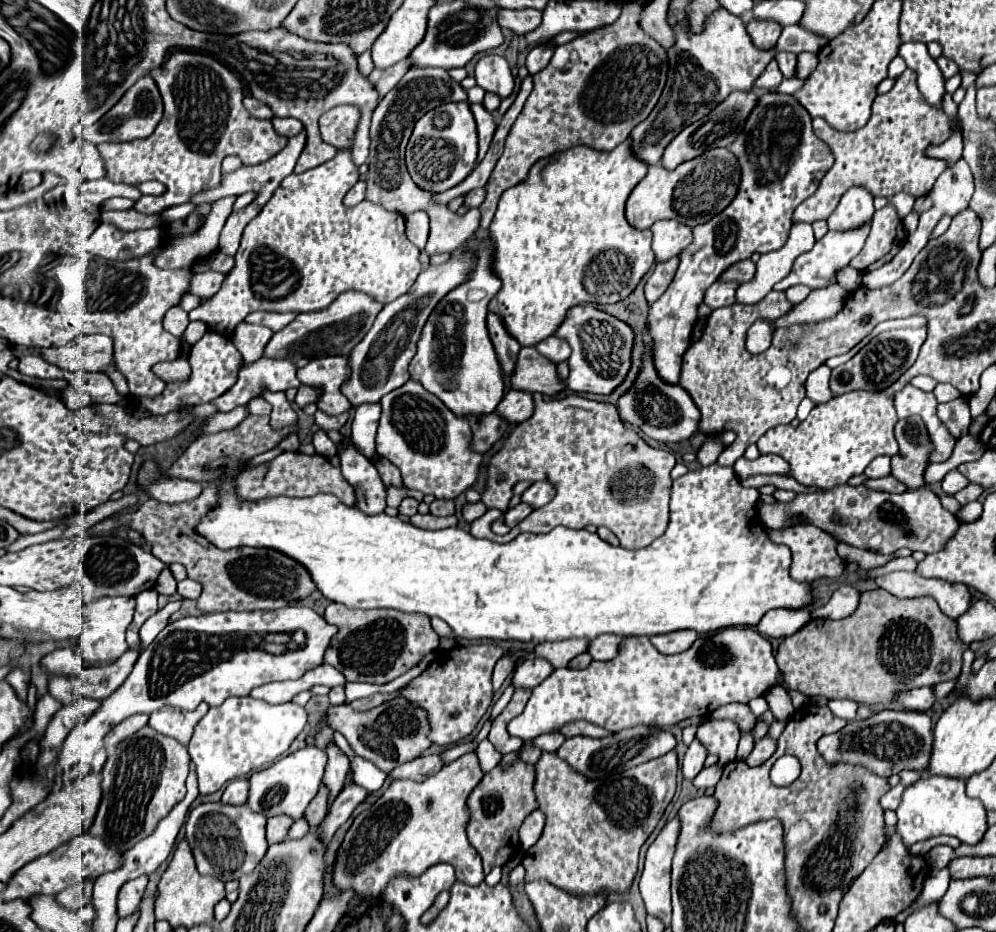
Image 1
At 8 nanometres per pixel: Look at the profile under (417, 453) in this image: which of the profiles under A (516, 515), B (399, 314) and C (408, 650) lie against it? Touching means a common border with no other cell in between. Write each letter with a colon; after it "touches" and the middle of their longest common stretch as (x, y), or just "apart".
A: apart
B: touches (392, 390)
C: apart

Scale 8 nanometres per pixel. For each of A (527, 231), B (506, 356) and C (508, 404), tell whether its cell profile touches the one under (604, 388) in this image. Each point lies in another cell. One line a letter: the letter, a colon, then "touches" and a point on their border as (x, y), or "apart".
A: touches (569, 309)
B: apart
C: apart

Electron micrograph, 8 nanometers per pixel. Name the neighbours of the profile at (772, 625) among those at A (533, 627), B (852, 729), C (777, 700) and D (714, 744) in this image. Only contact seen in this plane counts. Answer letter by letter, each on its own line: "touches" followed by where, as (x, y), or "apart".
A: touches (775, 609)
B: apart
C: apart
D: apart

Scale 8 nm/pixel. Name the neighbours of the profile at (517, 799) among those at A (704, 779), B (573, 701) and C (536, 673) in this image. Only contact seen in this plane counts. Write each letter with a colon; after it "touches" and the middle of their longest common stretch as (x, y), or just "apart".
A: apart
B: apart
C: apart

